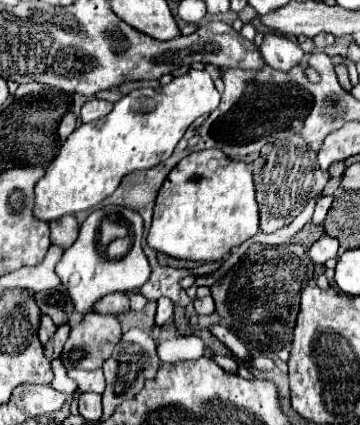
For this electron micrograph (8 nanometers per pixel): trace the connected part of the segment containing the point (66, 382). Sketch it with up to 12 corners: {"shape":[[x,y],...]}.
{"shape":[[59,359],[53,363],[53,387],[67,395],[70,403],[75,392],[75,381],[67,377],[67,369]]}

